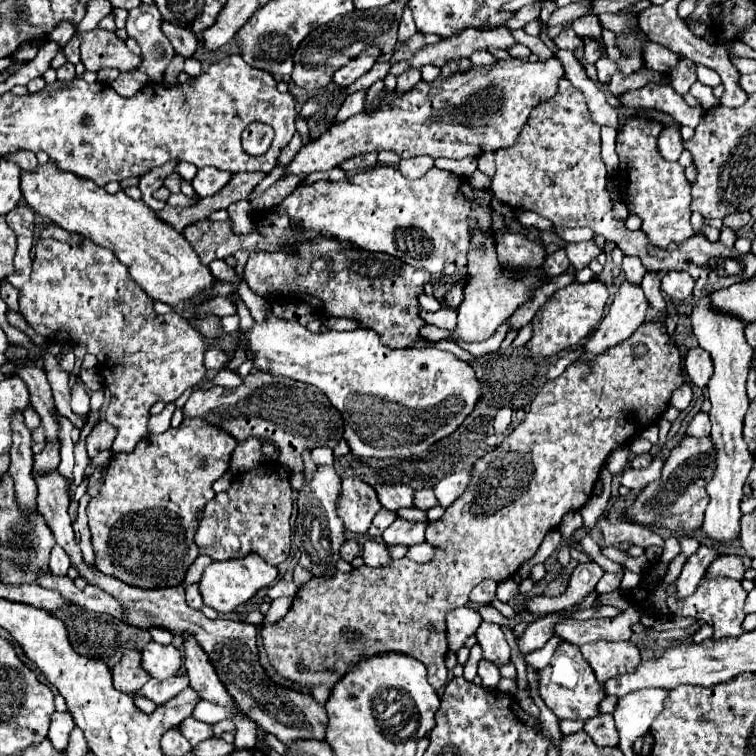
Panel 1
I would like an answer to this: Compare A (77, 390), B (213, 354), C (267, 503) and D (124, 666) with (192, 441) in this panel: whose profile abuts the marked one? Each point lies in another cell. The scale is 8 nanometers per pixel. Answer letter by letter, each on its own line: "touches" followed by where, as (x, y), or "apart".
A: apart
B: apart
C: touches (198, 524)
D: apart

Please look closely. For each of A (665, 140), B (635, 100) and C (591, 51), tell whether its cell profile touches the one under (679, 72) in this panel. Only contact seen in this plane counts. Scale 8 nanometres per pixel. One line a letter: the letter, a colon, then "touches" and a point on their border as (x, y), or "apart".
A: apart
B: touches (674, 89)
C: apart

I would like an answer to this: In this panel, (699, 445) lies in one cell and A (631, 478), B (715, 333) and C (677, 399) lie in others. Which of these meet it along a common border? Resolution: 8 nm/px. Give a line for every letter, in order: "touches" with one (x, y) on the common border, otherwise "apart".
A: touches (655, 480)
B: touches (709, 480)
C: apart

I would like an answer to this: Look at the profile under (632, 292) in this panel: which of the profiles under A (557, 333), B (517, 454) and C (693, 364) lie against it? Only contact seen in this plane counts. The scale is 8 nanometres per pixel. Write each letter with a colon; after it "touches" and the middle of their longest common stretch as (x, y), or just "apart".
A: touches (595, 330)
B: touches (610, 347)
C: apart

